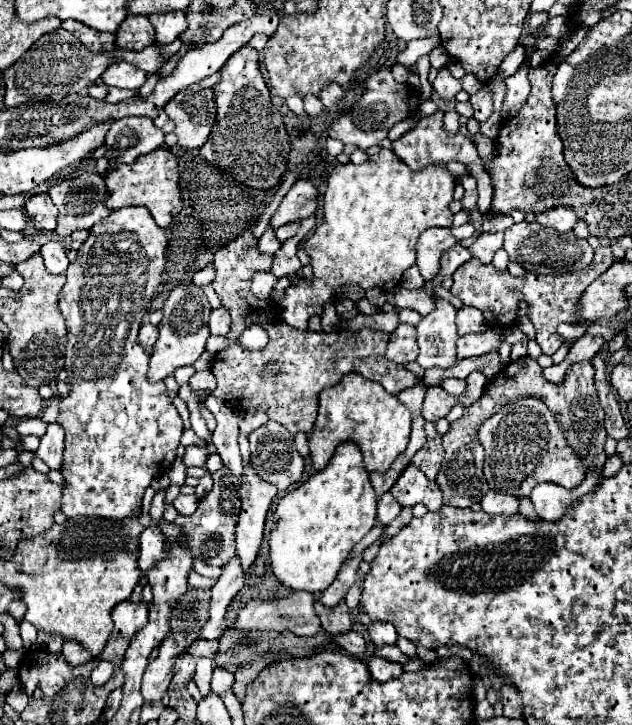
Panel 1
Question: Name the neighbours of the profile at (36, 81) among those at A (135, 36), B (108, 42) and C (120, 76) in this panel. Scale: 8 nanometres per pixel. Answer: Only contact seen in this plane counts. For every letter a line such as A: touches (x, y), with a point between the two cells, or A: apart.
A: touches (135, 50)
B: touches (83, 44)
C: touches (127, 63)

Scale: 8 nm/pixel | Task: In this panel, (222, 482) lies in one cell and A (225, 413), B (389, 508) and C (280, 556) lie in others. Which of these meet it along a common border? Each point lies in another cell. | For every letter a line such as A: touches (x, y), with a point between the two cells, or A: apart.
A: touches (231, 471)
B: apart
C: apart

